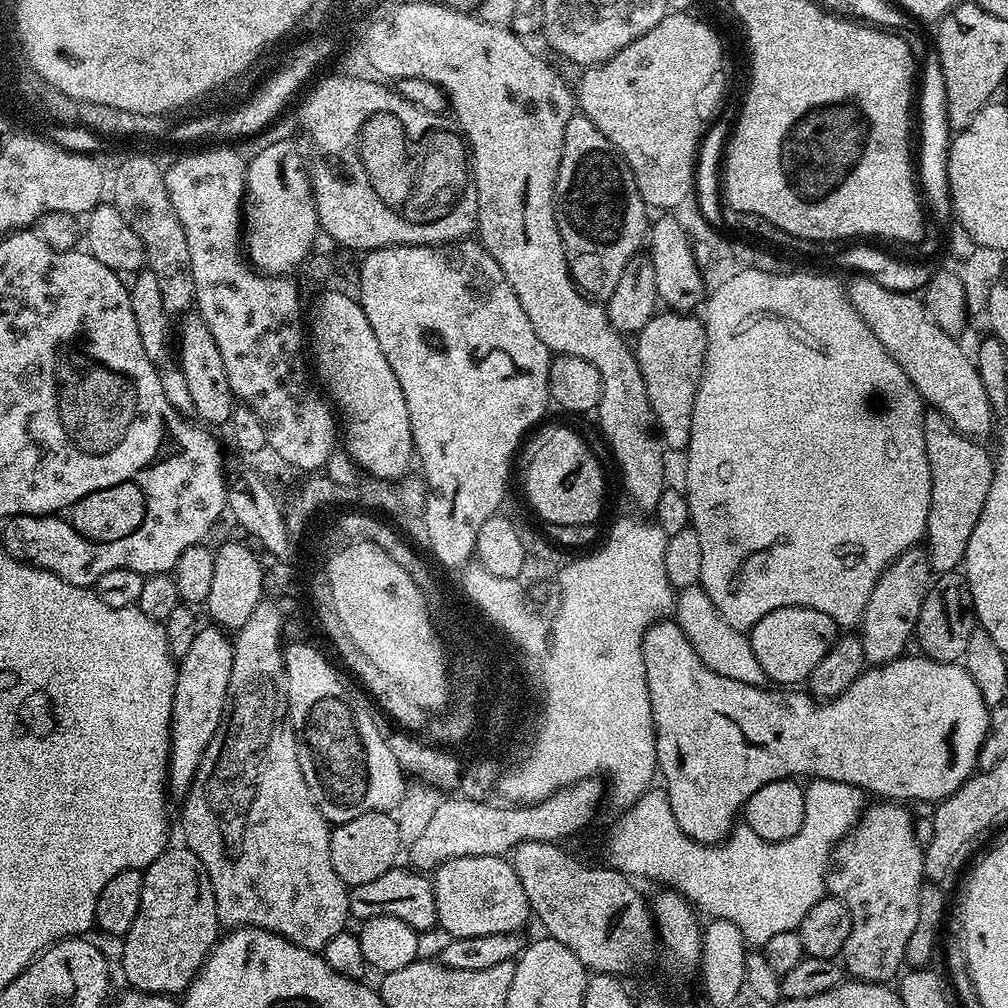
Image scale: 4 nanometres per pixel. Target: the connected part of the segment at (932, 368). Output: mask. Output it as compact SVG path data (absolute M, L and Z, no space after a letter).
M856 274L851 279L847 281L846 291L854 310L858 310L862 322L874 330L874 338L882 342L890 358L902 366L925 405L944 415L964 436L991 437L994 432L992 403L986 398L986 386L982 386L975 359L964 353L957 337L933 320L923 299L887 289L868 276Z

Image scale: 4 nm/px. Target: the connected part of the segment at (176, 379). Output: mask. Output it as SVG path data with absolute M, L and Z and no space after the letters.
M140 270L130 280L130 306L134 310L134 322L138 322L138 334L142 338L142 350L146 350L146 358L156 365L156 373L162 382L162 390L170 401L170 406L181 416L188 418L194 413L193 399L190 398L189 387L186 386L186 379L180 369L177 357L174 355L174 342L170 340L168 320L170 314L162 306L162 290L158 287L158 278L150 270Z

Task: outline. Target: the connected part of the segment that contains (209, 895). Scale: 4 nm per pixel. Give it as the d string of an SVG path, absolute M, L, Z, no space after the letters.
M187 846L169 847L161 856L154 858L154 862L150 862L150 866L143 869L144 881L142 882L142 902L138 902L138 914L134 918L134 922L130 926L130 930L122 937L124 944L124 957L121 958L120 964L124 967L124 976L129 980L131 987L138 992L151 992L153 996L171 996L179 997L188 991L192 985L192 980L200 972L200 967L204 965L204 960L212 953L212 947L216 945L218 937L222 932L222 925L218 914L216 913L216 899L214 898L214 890L210 878L206 874L206 866L202 866L202 862L193 854Z

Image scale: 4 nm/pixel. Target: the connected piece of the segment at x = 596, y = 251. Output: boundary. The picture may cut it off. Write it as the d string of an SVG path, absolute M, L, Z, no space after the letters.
M574 114L566 122L566 134L562 142L562 158L556 175L556 221L560 237L564 243L564 252L568 255L568 272L577 288L585 296L596 302L606 302L626 270L626 262L636 256L645 243L650 227L650 209L644 203L636 188L636 179L632 177L624 159L612 147L612 143L583 114Z

